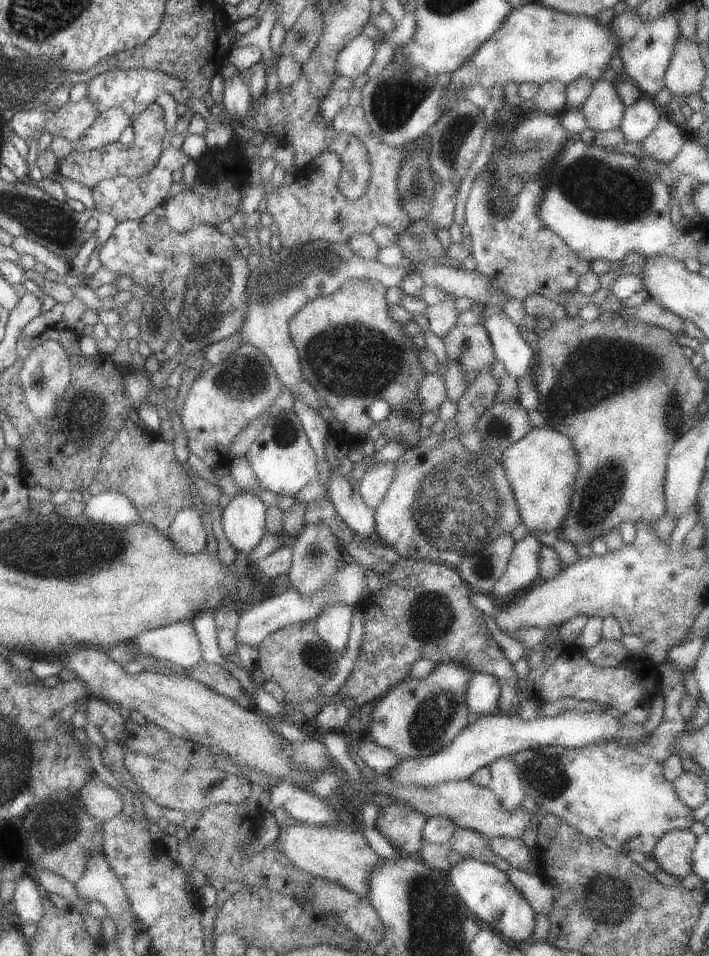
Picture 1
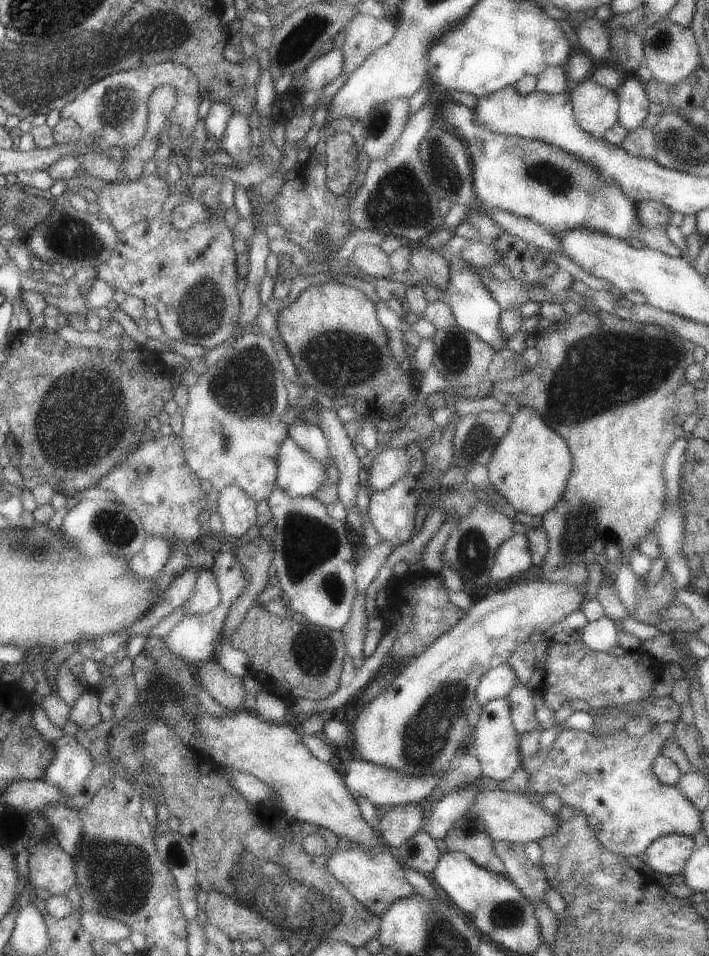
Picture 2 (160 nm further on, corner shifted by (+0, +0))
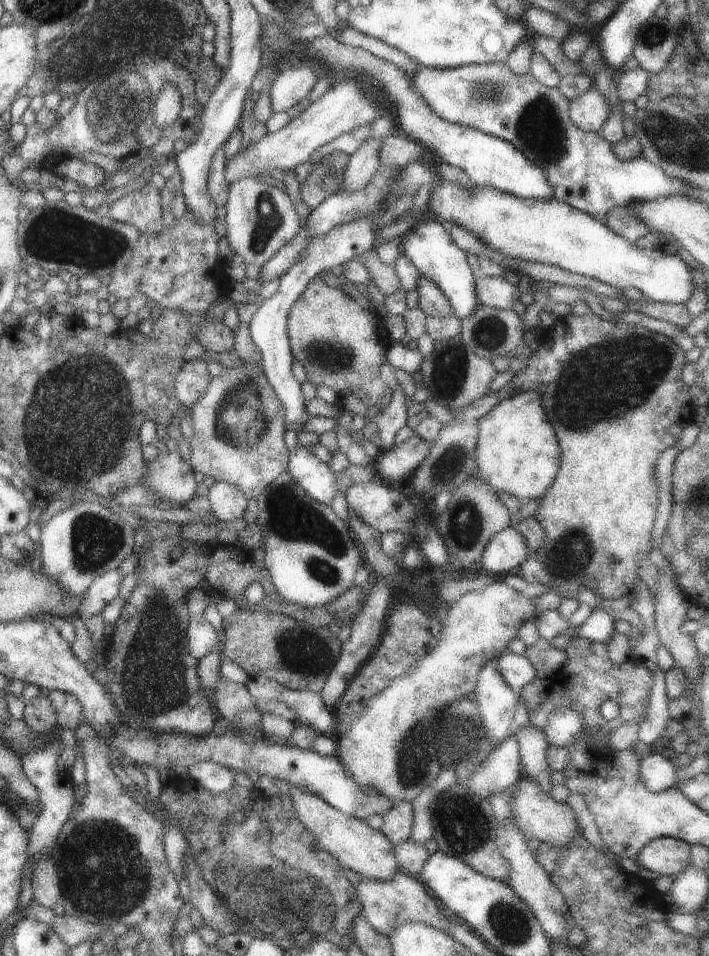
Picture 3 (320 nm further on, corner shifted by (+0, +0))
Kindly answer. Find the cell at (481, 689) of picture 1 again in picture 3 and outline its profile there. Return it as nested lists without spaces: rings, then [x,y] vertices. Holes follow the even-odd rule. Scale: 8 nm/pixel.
[[[506,652],[499,658],[499,671],[517,695],[523,686],[537,676],[534,665],[526,655],[516,655],[512,652]]]

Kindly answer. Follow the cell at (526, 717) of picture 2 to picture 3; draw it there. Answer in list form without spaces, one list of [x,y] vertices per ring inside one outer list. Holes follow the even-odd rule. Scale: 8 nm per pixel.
[[[517,727],[514,734],[519,742],[519,751],[523,766],[523,776],[531,779],[549,793],[553,787],[551,772],[554,769],[547,761],[547,750],[550,743],[539,728]]]

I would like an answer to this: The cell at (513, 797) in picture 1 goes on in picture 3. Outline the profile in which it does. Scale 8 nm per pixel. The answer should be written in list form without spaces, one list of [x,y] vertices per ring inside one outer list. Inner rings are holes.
[[[502,654],[484,662],[474,692],[475,701],[480,707],[480,718],[483,718],[485,729],[488,731],[489,745],[493,748],[506,740],[518,727],[514,714],[519,696],[500,674],[501,656]]]

